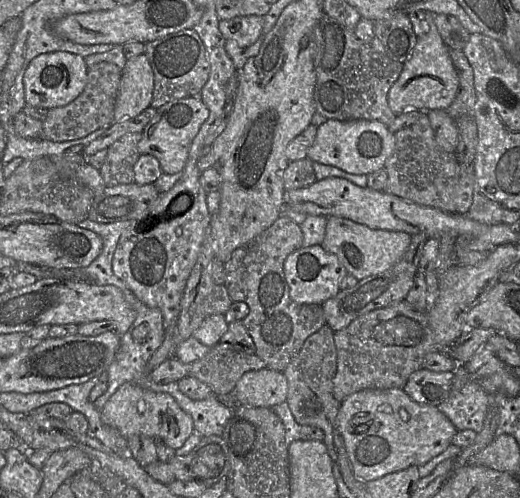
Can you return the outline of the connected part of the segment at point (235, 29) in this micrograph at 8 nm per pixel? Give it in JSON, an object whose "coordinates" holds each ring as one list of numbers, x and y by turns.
{"coordinates":[[239,16,219,21,219,31,226,40,235,41,241,48,251,46,262,33,264,16]]}

